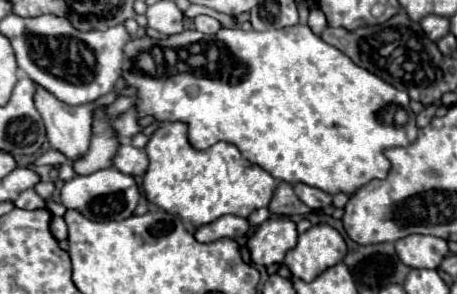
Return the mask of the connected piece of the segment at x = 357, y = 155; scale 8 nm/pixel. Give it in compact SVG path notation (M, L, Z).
M292 25L290 29L272 29L272 31L244 31L244 29L228 29L222 27L218 33L214 35L206 35L200 33L196 29L184 29L182 33L170 35L166 39L152 39L148 35L144 37L132 37L126 45L124 45L124 63L122 63L122 77L126 81L126 87L136 89L136 115L138 115L138 125L140 127L148 127L150 123L186 123L188 125L188 141L194 149L202 151L212 147L218 141L226 141L232 143L240 149L242 157L248 159L254 165L260 165L264 171L268 171L272 177L286 181L290 185L296 183L306 183L306 185L314 185L330 195L334 193L356 193L362 185L366 185L372 179L384 179L390 171L390 161L386 157L386 151L392 147L406 147L410 145L416 135L418 135L418 127L416 127L416 115L410 109L410 97L408 93L394 89L394 85L382 81L380 77L376 77L374 73L354 65L354 61L350 61L350 57L346 57L342 51L334 49L332 45L326 45L326 41L322 41L322 37L314 35L312 29L308 25Z

